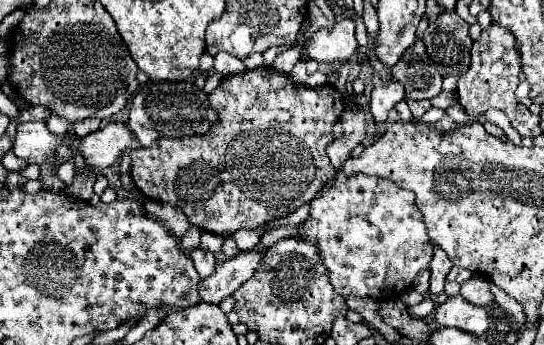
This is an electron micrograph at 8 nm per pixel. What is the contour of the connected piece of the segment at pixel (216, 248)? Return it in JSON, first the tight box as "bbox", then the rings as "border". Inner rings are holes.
{"bbox":[199,232,223,254],"border":[[[203,232],[199,246],[213,252],[213,254],[219,254],[221,246],[223,246],[223,238],[219,234],[213,234],[213,232]]]}

